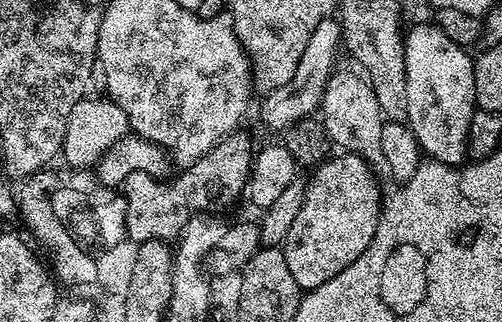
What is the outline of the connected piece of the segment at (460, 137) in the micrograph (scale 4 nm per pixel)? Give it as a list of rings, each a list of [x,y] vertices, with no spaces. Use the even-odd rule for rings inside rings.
[[[431,21],[418,23],[407,34],[412,38],[412,46],[404,46],[409,105],[407,129],[414,132],[421,151],[431,161],[460,166],[468,154],[470,116],[474,116],[478,108],[473,55],[465,47],[454,44],[454,40],[450,40],[450,36]]]

